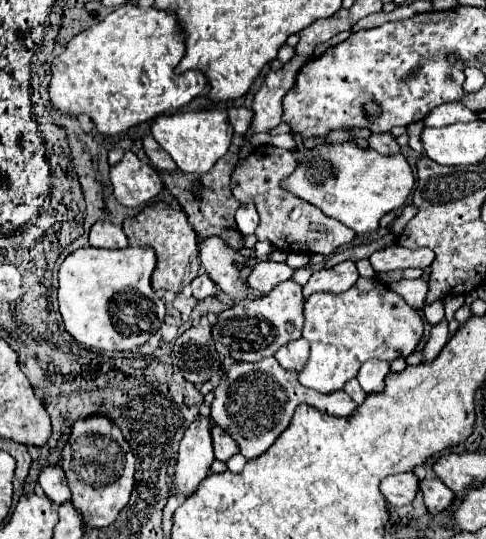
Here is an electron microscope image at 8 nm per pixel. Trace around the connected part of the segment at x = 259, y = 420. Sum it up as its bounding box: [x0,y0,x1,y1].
[211,357,357,459]

